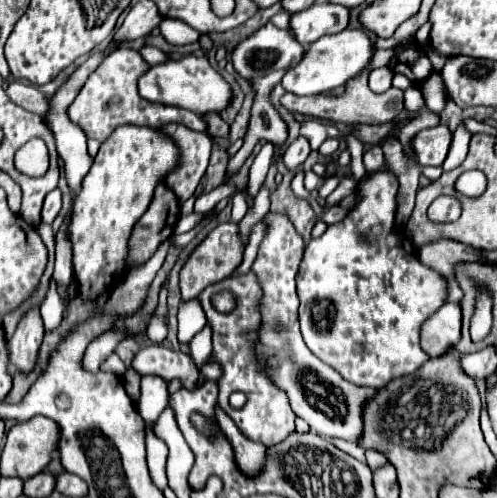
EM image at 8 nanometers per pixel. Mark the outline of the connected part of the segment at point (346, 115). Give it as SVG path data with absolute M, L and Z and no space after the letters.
M376 51L374 61L370 61L370 69L366 69L366 73L358 73L358 77L354 77L354 81L346 81L346 85L344 85L346 93L342 93L338 97L330 97L326 93L322 93L318 97L296 97L292 93L286 93L282 97L282 105L292 113L300 113L304 117L316 117L316 119L332 121L332 123L372 123L374 125L374 123L392 121L404 109L404 91L390 87L386 93L376 95L368 89L368 71L372 71L374 67L384 67L390 57L392 57L392 51Z

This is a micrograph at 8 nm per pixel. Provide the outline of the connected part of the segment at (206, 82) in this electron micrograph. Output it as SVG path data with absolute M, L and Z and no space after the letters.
M184 55L182 59L166 59L164 63L152 65L138 79L138 93L140 93L140 97L144 97L148 101L176 105L176 107L194 111L198 115L218 113L230 101L230 85L208 63L206 57L194 57L194 55Z

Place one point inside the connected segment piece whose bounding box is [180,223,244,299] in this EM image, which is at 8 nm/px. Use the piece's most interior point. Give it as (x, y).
(215, 258)

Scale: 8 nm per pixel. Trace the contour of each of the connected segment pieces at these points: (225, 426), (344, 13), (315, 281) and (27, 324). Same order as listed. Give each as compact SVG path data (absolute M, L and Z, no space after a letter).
M216 407L216 419L218 419L218 425L224 431L226 439L234 445L236 463L242 469L242 473L246 473L250 477L256 475L262 469L262 465L264 465L266 447L262 443L254 443L254 441L246 439L242 433L238 433L234 421L230 417L226 417L220 407Z
M318 1L308 9L294 13L290 17L290 33L304 47L322 35L340 33L348 25L348 9L328 1Z
M380 171L380 173L372 173L372 175L366 175L360 183L358 183L358 189L356 193L360 195L360 199L356 201L356 205L350 209L350 213L344 217L344 221L336 223L336 225L330 225L326 229L326 233L318 239L312 239L306 247L306 253L304 253L304 259L300 263L300 271L298 271L298 297L300 297L300 327L302 327L302 337L306 341L306 345L310 347L310 351L322 359L326 365L334 367L346 381L354 383L354 385L370 385L372 389L380 389L384 387L390 379L396 379L396 377L404 377L404 375L410 375L414 373L426 359L428 355L420 349L420 327L422 323L434 313L440 309L440 305L444 303L444 297L446 297L446 285L442 281L442 277L438 273L434 273L432 269L424 267L418 257L416 257L416 247L414 243L406 237L404 231L398 231L398 223L396 223L396 211L398 211L398 203L396 203L396 195L398 195L398 179L388 173L388 171Z
M34 307L30 309L18 323L16 333L8 341L10 349L10 363L20 367L24 373L32 371L38 355L38 347L44 337L44 325L42 325L42 315L40 309Z

